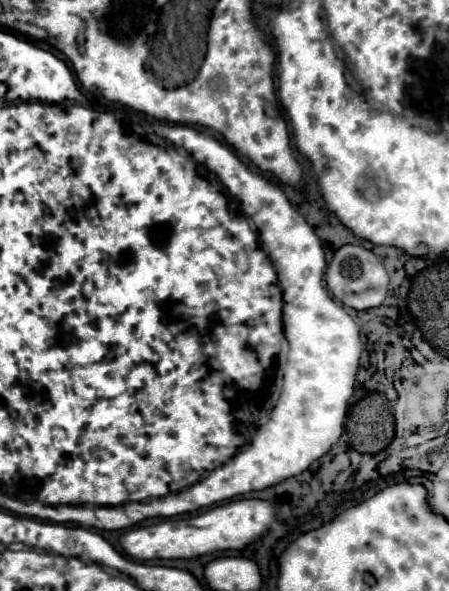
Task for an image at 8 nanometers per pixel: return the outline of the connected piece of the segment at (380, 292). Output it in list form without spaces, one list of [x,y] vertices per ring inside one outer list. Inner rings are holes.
[[[343,245],[335,251],[333,261],[328,264],[325,272],[325,282],[331,296],[347,307],[357,311],[379,307],[387,295],[389,275],[383,263],[365,247],[361,245]]]

